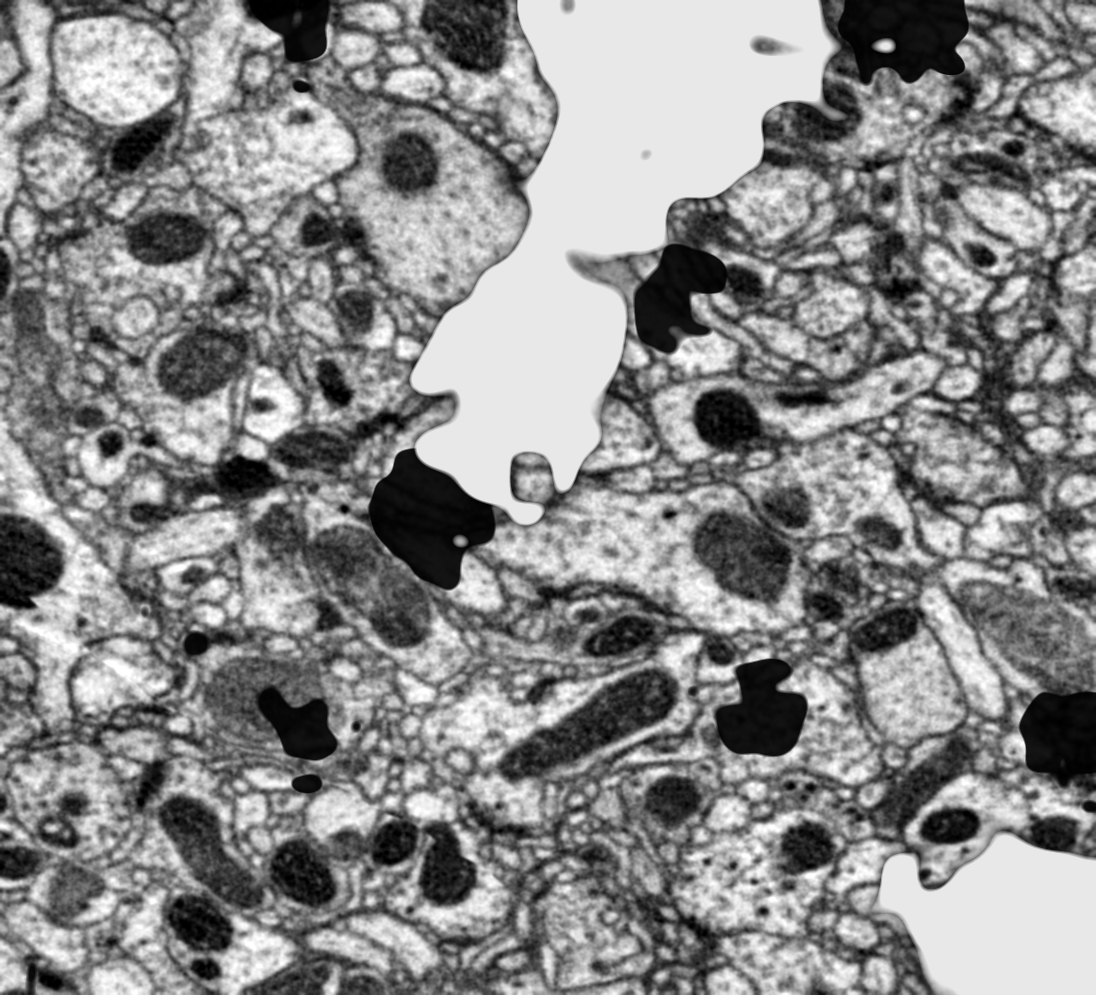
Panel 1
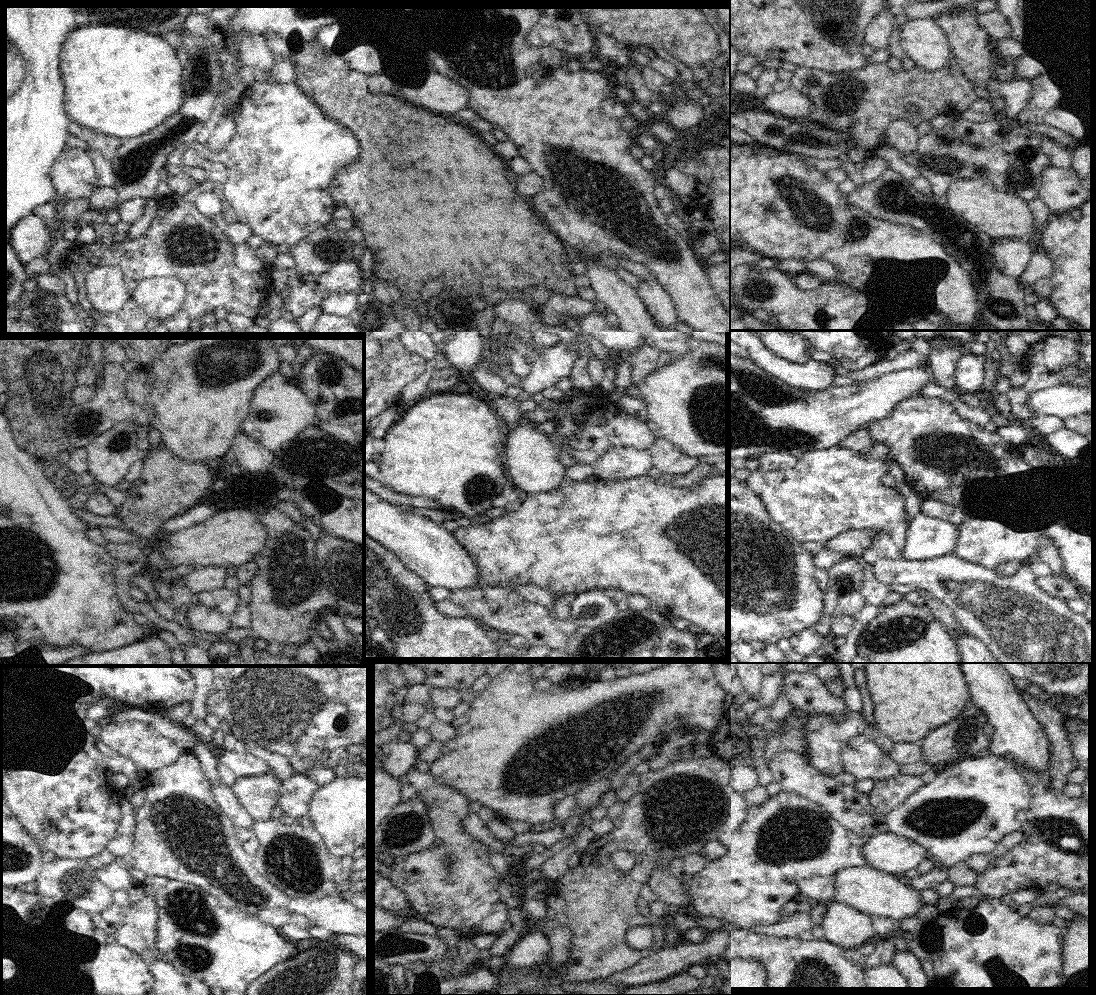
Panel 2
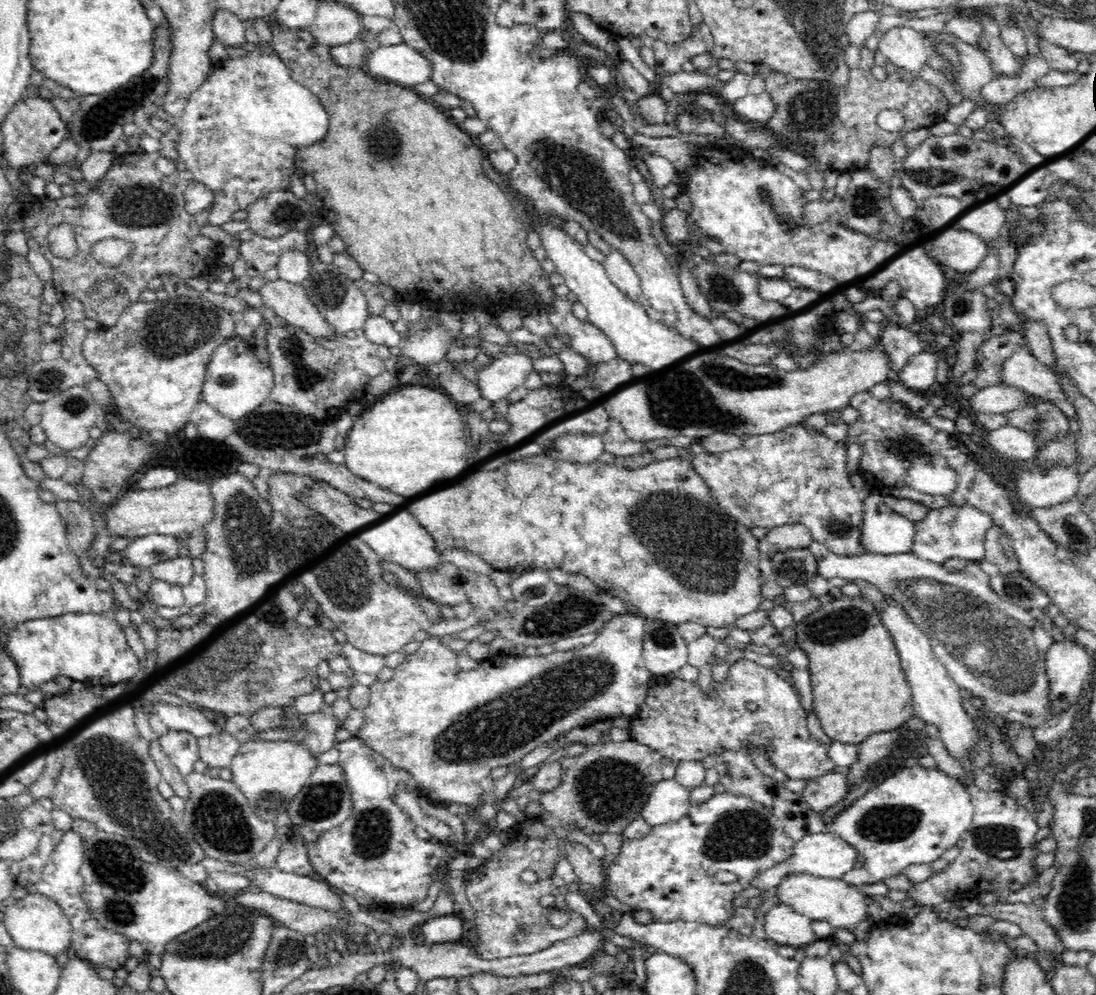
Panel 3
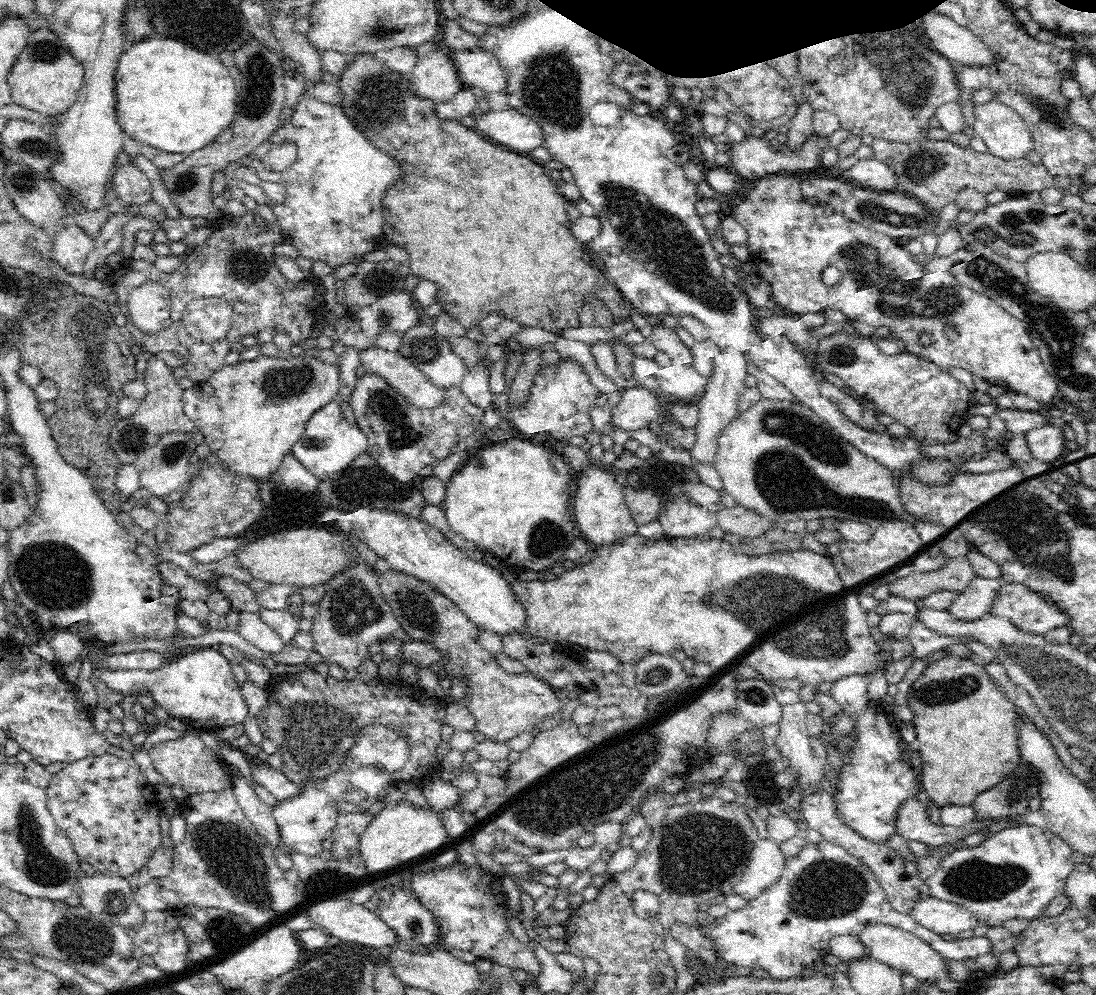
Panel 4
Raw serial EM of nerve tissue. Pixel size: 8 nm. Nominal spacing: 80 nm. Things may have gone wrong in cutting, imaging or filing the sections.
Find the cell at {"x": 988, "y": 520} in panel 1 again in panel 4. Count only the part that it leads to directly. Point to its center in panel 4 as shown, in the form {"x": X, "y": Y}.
{"x": 1030, "y": 612}

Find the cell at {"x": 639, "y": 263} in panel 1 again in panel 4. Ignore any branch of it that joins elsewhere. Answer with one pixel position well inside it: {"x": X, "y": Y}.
{"x": 723, "y": 391}

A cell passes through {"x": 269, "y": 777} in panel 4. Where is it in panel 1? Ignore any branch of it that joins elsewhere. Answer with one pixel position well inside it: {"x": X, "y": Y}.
{"x": 271, "y": 779}

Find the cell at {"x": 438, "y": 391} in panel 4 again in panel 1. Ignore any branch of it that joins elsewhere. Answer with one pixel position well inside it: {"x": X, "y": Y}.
{"x": 312, "y": 315}

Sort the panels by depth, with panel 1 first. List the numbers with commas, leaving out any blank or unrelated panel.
1, 3, 2, 4

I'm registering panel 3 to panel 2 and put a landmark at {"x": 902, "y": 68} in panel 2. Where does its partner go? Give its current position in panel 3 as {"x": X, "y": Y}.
{"x": 882, "y": 75}

